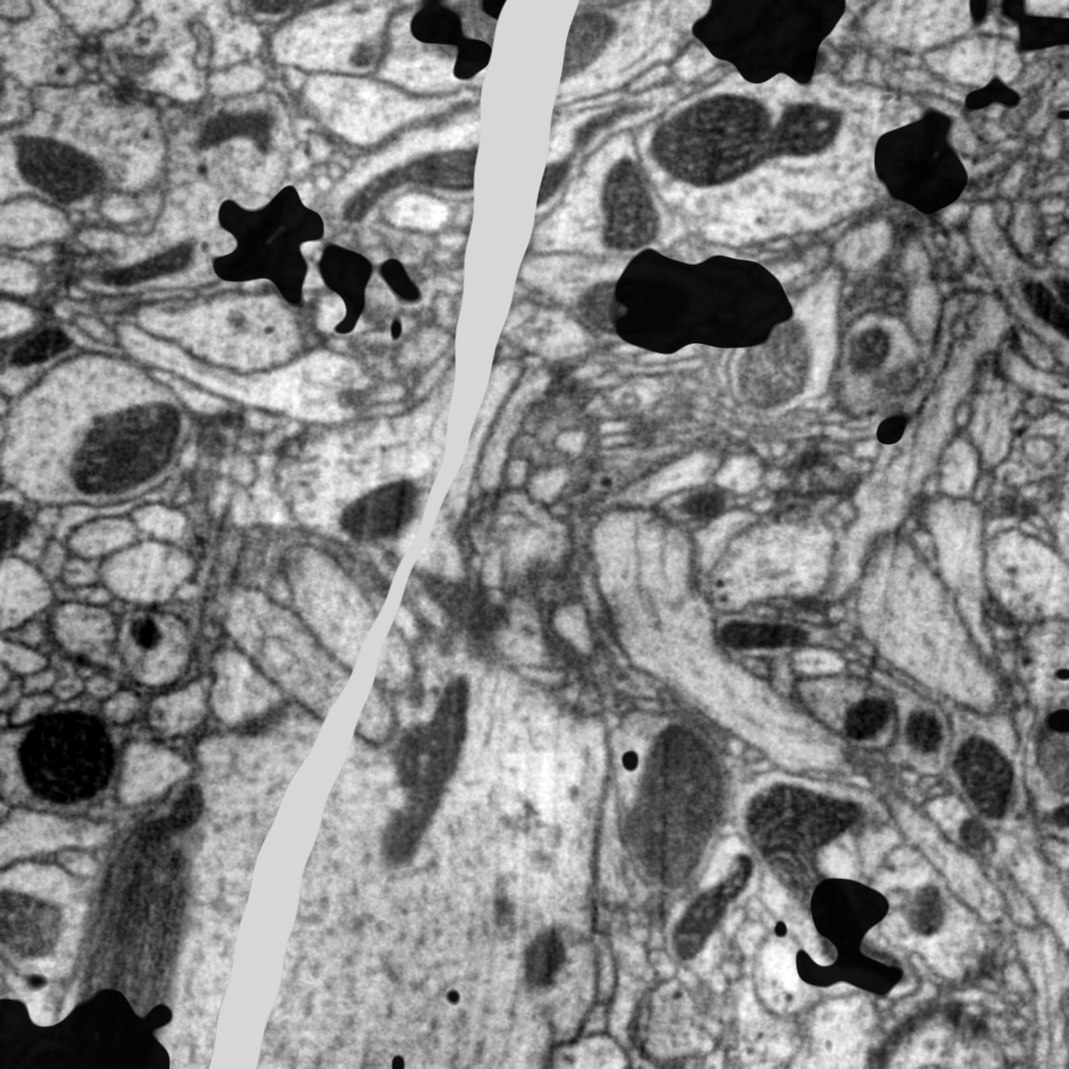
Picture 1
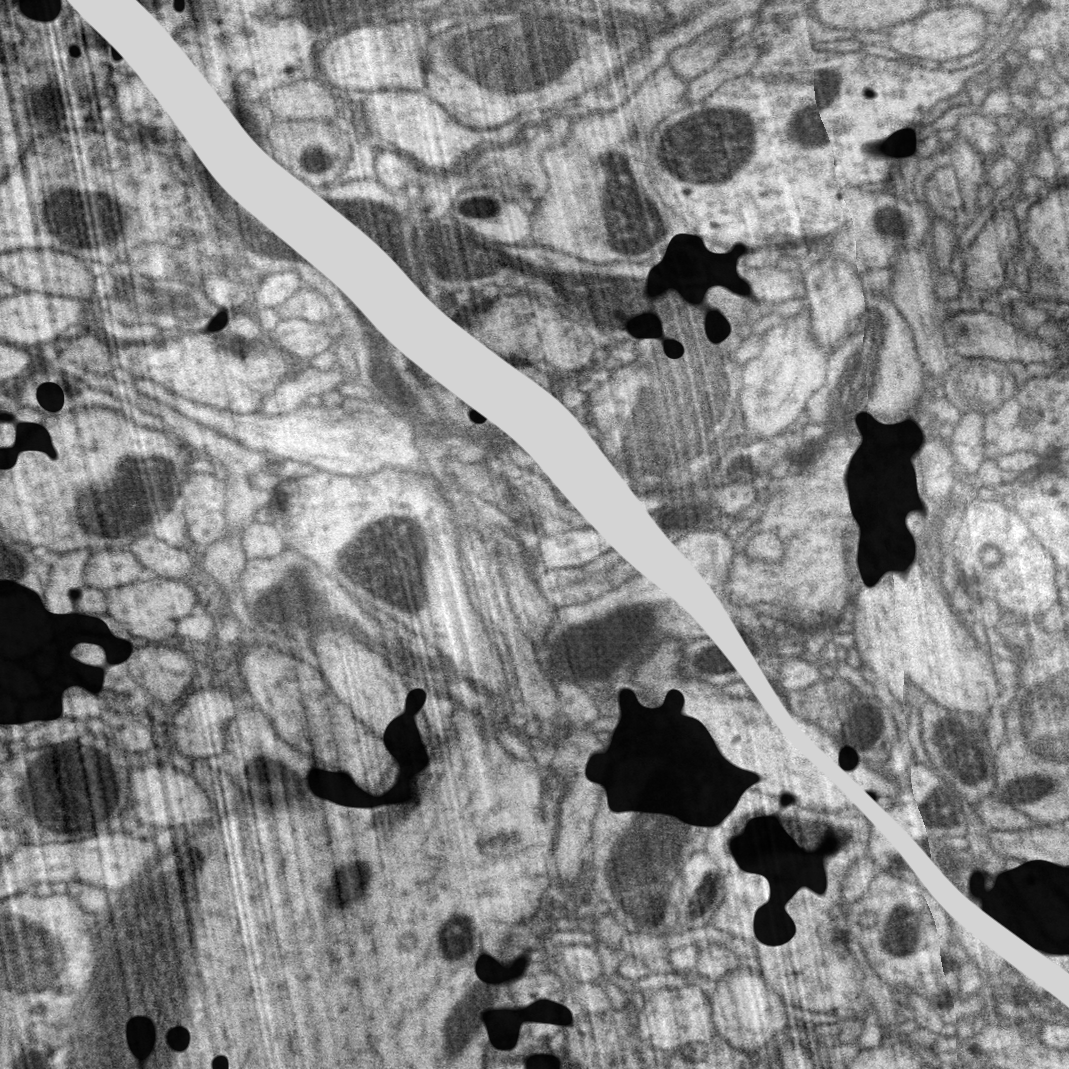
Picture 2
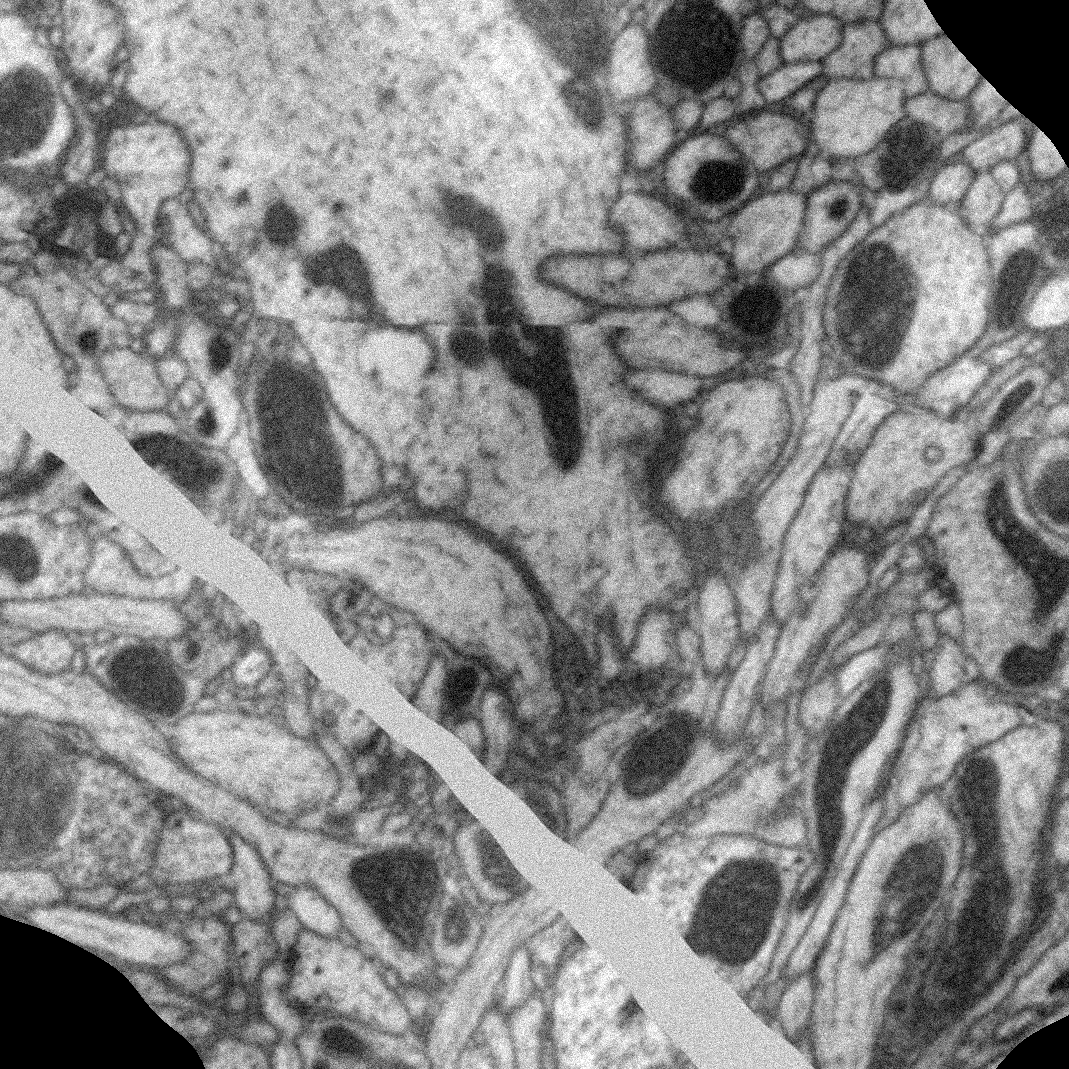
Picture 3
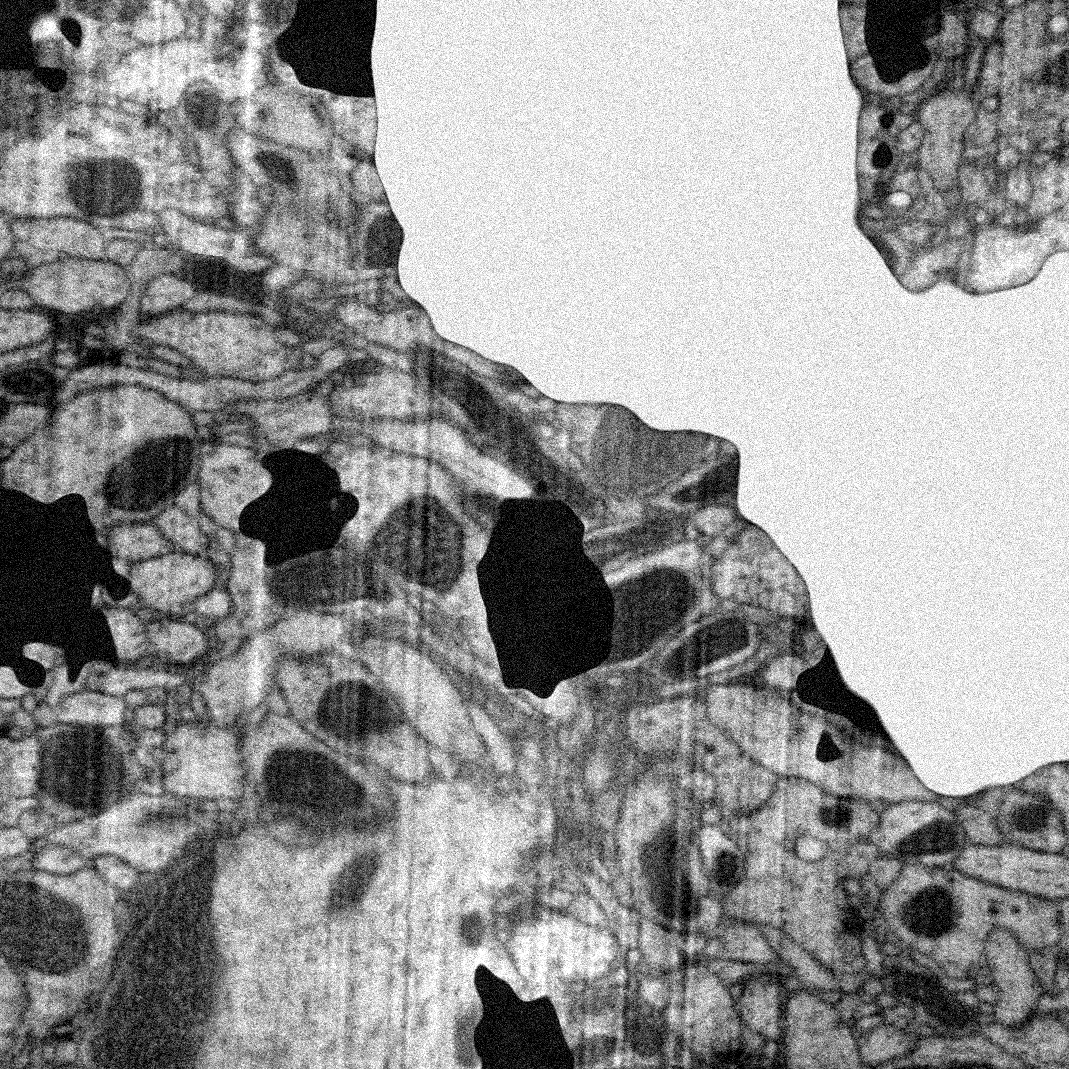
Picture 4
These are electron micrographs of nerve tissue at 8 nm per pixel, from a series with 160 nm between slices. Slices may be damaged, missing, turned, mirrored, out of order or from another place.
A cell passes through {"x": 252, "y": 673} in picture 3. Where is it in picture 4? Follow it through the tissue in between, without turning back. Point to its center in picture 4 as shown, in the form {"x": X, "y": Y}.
{"x": 784, "y": 673}

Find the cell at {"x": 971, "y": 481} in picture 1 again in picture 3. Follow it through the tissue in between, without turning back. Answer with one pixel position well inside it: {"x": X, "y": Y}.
{"x": 315, "y": 914}

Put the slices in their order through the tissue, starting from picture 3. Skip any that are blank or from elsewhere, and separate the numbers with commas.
3, 1, 2, 4

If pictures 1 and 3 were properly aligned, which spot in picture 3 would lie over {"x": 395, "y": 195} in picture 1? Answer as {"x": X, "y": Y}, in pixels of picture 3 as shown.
{"x": 865, "y": 688}

